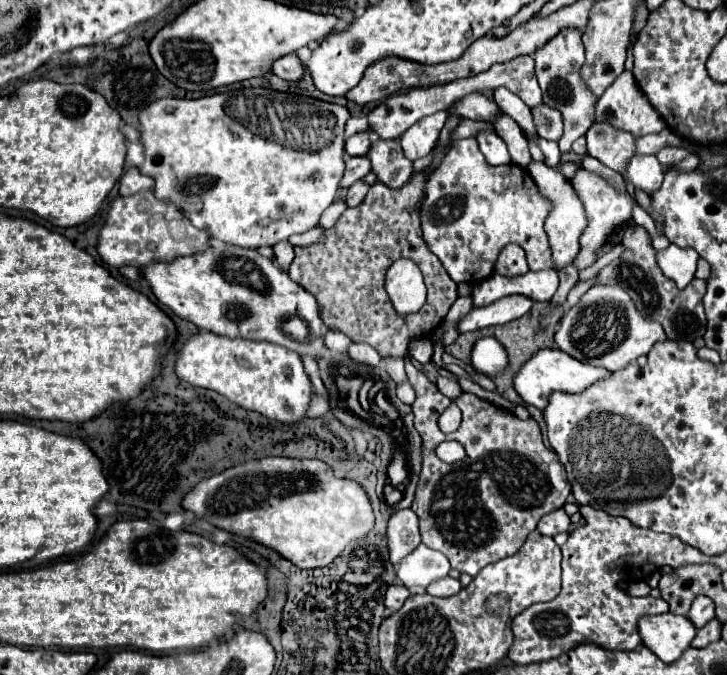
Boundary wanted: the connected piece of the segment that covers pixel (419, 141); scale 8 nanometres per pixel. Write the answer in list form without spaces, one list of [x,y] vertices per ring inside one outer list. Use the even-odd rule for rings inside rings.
[[[440,111],[440,113],[434,113],[434,115],[420,119],[420,123],[414,123],[412,129],[408,129],[400,137],[404,157],[410,161],[416,161],[416,159],[428,155],[432,151],[432,147],[436,145],[438,135],[440,135],[446,119],[448,119],[448,113]]]

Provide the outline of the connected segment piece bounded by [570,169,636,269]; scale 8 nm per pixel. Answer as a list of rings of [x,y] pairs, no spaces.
[[[580,169],[572,179],[570,179],[570,185],[572,189],[576,191],[578,199],[582,201],[584,205],[584,213],[586,213],[586,219],[588,219],[588,225],[584,227],[582,235],[580,235],[580,253],[578,257],[574,259],[576,267],[578,269],[586,269],[588,265],[592,265],[596,261],[596,247],[600,247],[604,241],[608,241],[608,237],[616,231],[616,227],[622,227],[624,223],[628,223],[632,219],[632,207],[636,203],[636,199],[632,195],[624,195],[620,193],[616,187],[612,187],[604,177],[592,173],[592,171],[586,171],[586,169]]]

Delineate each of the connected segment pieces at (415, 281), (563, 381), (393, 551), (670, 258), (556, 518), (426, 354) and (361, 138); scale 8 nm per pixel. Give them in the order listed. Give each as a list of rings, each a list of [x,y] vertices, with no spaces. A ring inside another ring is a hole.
[[[398,259],[386,273],[386,293],[398,315],[410,315],[426,303],[426,285],[412,259]]]
[[[540,349],[538,353],[534,353],[524,365],[522,369],[514,375],[514,389],[516,393],[522,397],[524,403],[534,405],[538,409],[544,409],[544,405],[548,403],[548,395],[554,391],[564,391],[564,393],[580,393],[584,391],[588,385],[600,381],[600,377],[610,375],[606,369],[600,367],[592,367],[592,365],[584,365],[572,357],[568,357],[568,353],[560,351],[560,349]]]
[[[396,511],[386,529],[386,539],[388,539],[388,553],[390,553],[390,563],[396,567],[402,557],[412,553],[420,545],[420,531],[418,531],[418,517],[410,511]]]
[[[668,245],[664,251],[656,253],[656,263],[662,273],[676,283],[678,289],[684,289],[696,273],[698,253],[694,249],[682,249],[676,245]]]
[[[556,509],[548,515],[544,515],[538,523],[538,531],[542,535],[548,535],[548,537],[554,537],[556,533],[562,533],[568,529],[570,529],[570,517],[566,515],[564,509]]]
[[[418,337],[418,339],[412,339],[410,345],[408,345],[408,355],[414,357],[418,363],[428,363],[430,357],[432,357],[432,341],[426,339],[426,337]]]
[[[370,131],[352,135],[352,137],[346,139],[346,143],[344,143],[344,151],[346,151],[348,155],[352,155],[352,157],[356,157],[356,155],[366,155],[368,145],[370,145],[370,135],[372,135]]]

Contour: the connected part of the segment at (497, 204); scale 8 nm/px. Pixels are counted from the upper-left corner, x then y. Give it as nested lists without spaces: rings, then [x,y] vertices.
[[[460,139],[444,155],[440,165],[424,183],[426,197],[420,205],[422,239],[442,261],[454,283],[482,281],[494,271],[494,263],[504,245],[516,243],[526,251],[532,271],[554,267],[544,233],[544,221],[552,203],[540,195],[528,171],[518,165],[492,167],[484,161],[476,139]]]

